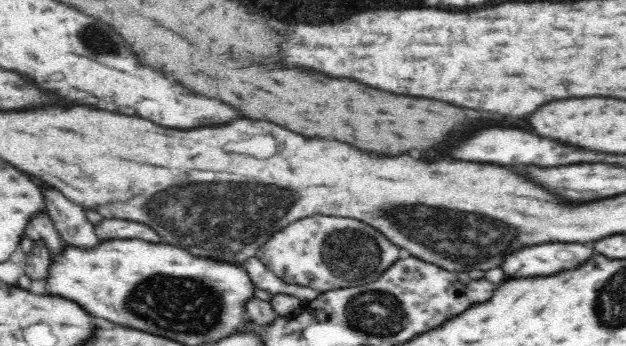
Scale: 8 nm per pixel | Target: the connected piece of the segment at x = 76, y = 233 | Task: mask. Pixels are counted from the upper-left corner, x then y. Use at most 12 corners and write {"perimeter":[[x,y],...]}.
{"perimeter":[[42,187],[47,215],[68,245],[98,245],[84,209]]}

